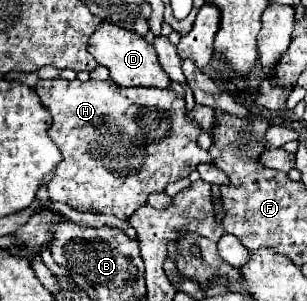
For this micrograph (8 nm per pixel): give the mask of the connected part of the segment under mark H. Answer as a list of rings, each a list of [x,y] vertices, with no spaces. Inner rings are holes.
[[[39,79],[37,83],[37,95],[41,97],[41,103],[45,109],[49,109],[49,113],[53,115],[53,125],[49,129],[49,137],[59,145],[59,151],[63,155],[63,161],[57,165],[57,175],[53,177],[53,181],[49,183],[49,199],[51,201],[63,201],[67,205],[71,205],[77,211],[91,211],[91,213],[111,213],[119,219],[127,219],[131,217],[131,213],[135,213],[135,209],[139,209],[141,205],[147,203],[147,197],[151,193],[159,193],[165,189],[167,183],[171,181],[179,181],[183,177],[189,177],[189,173],[199,165],[199,163],[207,163],[209,155],[205,149],[199,149],[197,145],[197,137],[203,131],[201,125],[197,125],[193,119],[187,119],[187,109],[185,109],[185,99],[181,95],[177,95],[173,89],[147,89],[147,87],[119,87],[115,85],[115,81],[107,79],[107,81],[87,81],[81,83],[79,79],[75,81],[63,81],[63,79],[53,79],[53,81],[43,81]]]

